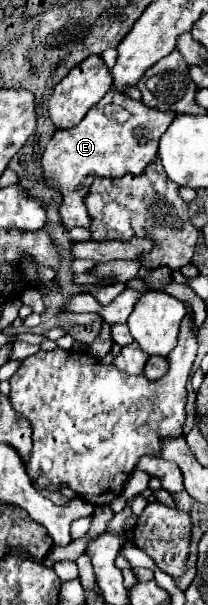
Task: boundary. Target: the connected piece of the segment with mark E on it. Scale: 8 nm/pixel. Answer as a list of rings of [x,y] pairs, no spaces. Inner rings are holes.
[[[109,90],[101,98],[101,102],[95,104],[77,126],[73,126],[71,130],[55,132],[55,136],[47,144],[43,156],[43,168],[46,182],[51,184],[53,178],[53,186],[63,194],[61,218],[65,228],[75,228],[75,226],[89,228],[91,216],[85,206],[85,196],[97,176],[117,178],[129,172],[135,176],[143,174],[143,170],[157,158],[159,138],[167,130],[167,126],[175,120],[175,116],[177,116],[175,112],[161,112],[149,108],[139,100]],[[107,104],[117,104],[125,108],[131,114],[131,118],[127,122],[117,122],[115,118],[105,114]]]

